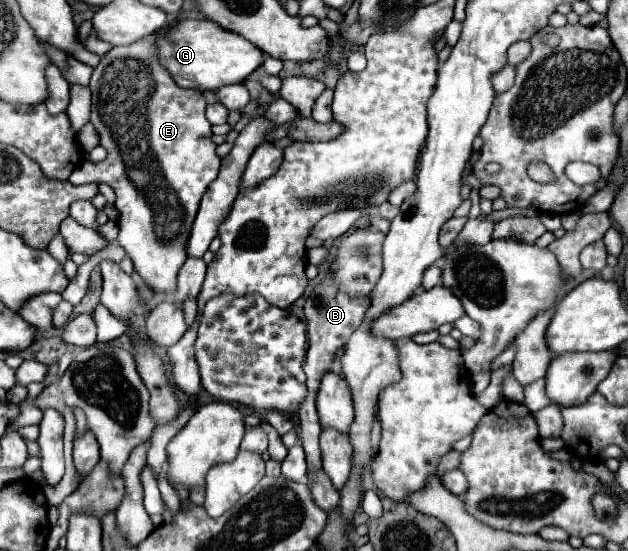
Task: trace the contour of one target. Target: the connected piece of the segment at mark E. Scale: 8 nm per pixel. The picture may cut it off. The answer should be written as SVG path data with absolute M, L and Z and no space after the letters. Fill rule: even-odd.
M142 39L126 47L114 47L102 57L98 69L94 69L90 79L92 91L92 115L90 123L100 133L100 145L108 151L108 157L100 163L82 163L68 177L72 183L106 183L116 193L118 209L118 243L124 247L126 255L134 263L134 271L142 283L152 293L174 295L176 275L184 265L188 253L186 243L190 239L192 223L198 213L198 203L212 179L216 179L220 169L220 157L216 153L216 143L212 141L212 129L204 115L206 99L196 89L178 87L172 77L164 71L156 57L152 55L154 41Z

